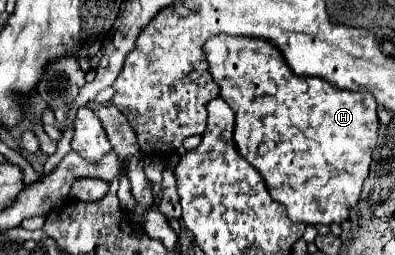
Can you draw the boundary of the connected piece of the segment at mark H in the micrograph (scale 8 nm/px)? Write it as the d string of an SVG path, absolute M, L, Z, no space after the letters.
M220 34L204 44L204 52L208 72L220 86L220 96L236 114L234 142L238 152L262 174L272 198L288 208L288 218L312 226L344 222L350 204L358 202L378 140L376 100L372 94L332 88L332 84L314 76L296 76L284 64L280 52L264 40Z

